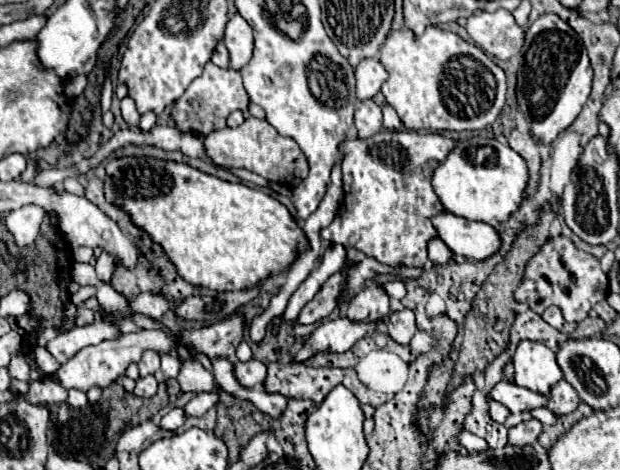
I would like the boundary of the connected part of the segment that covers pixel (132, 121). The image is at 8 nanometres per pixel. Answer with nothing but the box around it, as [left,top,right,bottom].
[121,97,141,127]

